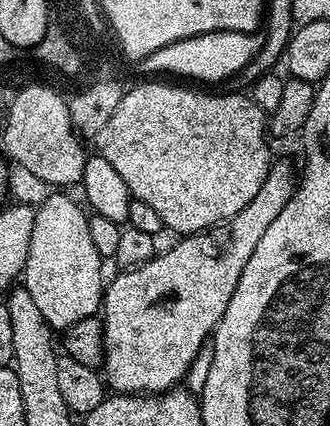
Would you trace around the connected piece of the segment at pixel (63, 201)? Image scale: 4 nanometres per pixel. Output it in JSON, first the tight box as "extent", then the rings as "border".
{"extent":[23,196,103,330],"border":[[[49,196],[41,205],[36,205],[30,250],[27,252],[23,273],[23,286],[27,294],[31,294],[39,314],[43,314],[43,318],[47,318],[47,322],[55,330],[69,328],[88,316],[97,316],[103,308],[103,280],[101,284],[103,257],[99,254],[99,250],[95,250],[91,234],[87,231],[89,216],[86,209],[78,204],[69,196]]]}

